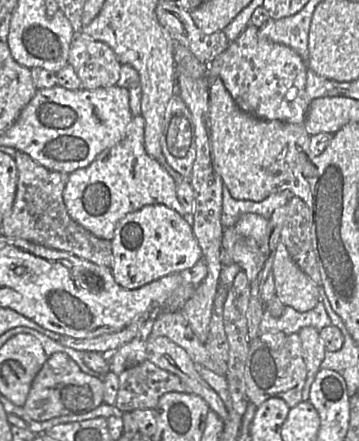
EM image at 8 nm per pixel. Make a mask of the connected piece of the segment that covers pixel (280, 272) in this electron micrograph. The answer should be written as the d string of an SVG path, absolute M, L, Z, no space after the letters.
M279 242L272 265L278 299L298 312L312 310L319 301L319 285L293 261L286 246Z

